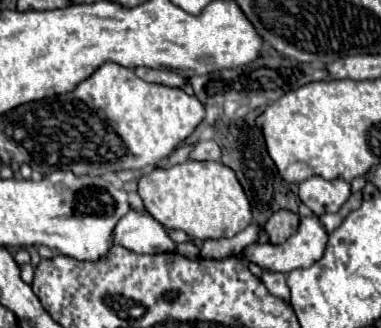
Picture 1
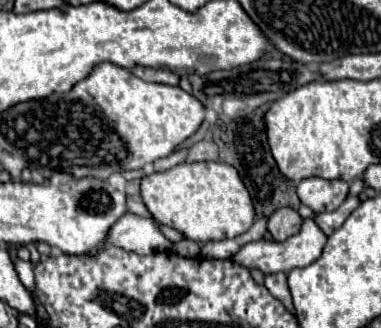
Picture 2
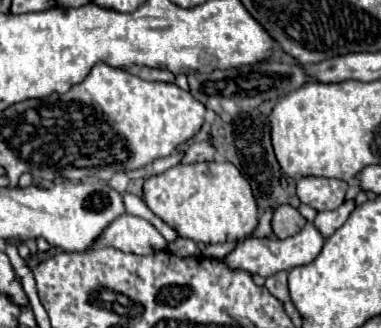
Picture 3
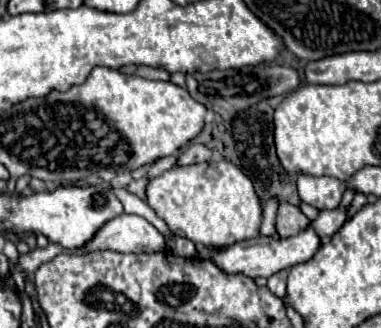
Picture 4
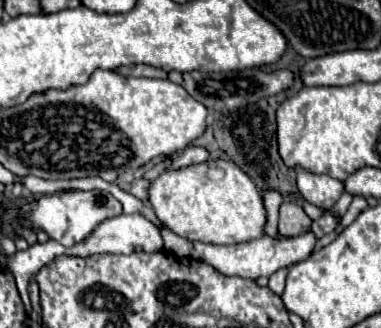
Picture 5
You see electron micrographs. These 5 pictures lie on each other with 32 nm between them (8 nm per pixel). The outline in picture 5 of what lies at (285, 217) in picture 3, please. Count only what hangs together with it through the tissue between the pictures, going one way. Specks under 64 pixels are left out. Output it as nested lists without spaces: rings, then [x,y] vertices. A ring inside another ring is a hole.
[[[282,202],[280,204],[278,224],[280,224],[280,236],[292,236],[294,232],[298,232],[298,234],[308,232],[312,220],[304,214],[304,210],[302,210],[300,204]]]

